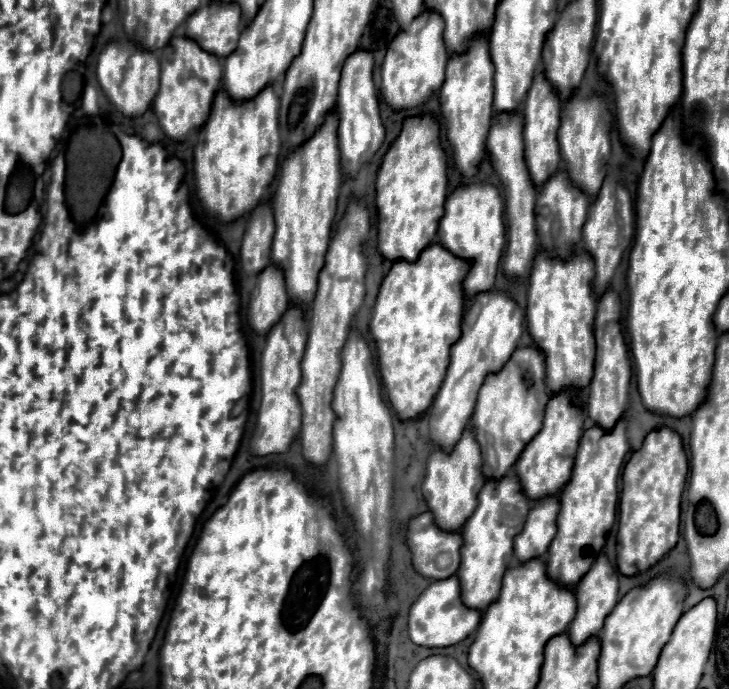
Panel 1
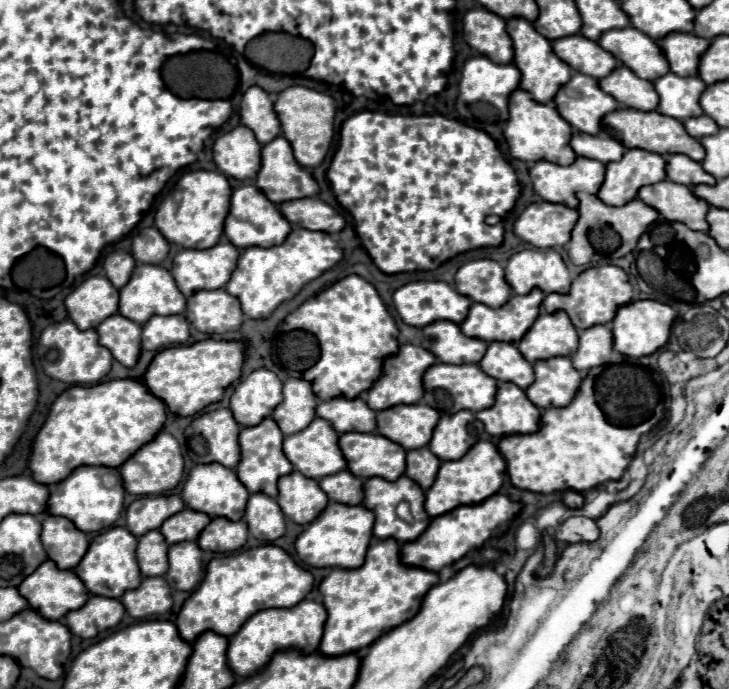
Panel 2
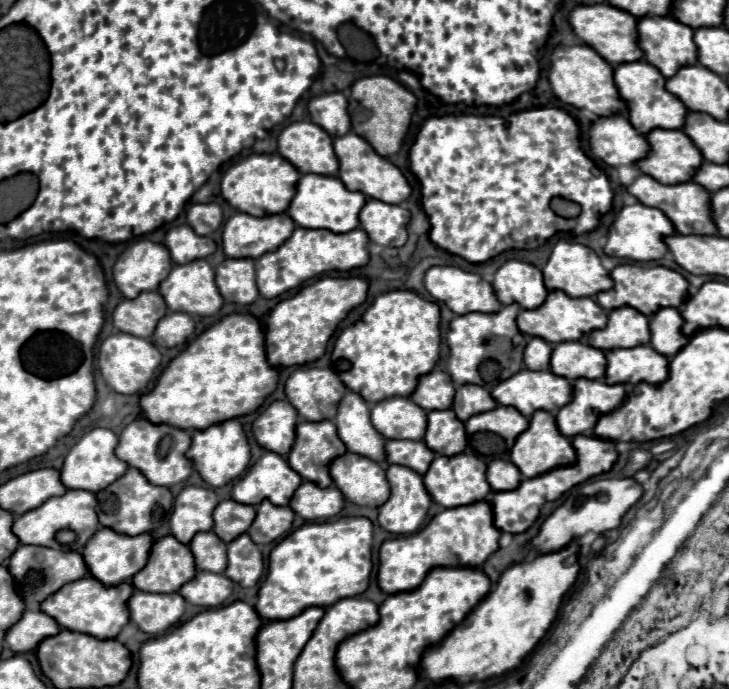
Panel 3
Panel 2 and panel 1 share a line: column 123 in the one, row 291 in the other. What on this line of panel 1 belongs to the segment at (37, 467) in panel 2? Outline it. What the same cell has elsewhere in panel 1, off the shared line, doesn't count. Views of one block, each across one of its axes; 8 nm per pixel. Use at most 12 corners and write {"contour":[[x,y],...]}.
{"contour":[[466,260],[394,262],[370,332],[400,418],[424,412],[460,338]]}

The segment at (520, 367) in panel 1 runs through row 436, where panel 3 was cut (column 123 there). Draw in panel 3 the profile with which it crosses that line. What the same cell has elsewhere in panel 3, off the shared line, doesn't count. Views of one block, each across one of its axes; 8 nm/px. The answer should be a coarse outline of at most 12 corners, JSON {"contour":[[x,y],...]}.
{"contour":[[136,468],[100,490],[100,524],[128,536],[158,530],[172,492]]}

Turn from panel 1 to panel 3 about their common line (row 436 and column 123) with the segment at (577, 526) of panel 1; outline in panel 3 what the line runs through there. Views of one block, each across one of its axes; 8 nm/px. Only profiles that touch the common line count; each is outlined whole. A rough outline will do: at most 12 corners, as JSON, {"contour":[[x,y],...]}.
{"contour":[[86,576],[42,602],[68,630],[116,638],[130,622],[128,582]]}

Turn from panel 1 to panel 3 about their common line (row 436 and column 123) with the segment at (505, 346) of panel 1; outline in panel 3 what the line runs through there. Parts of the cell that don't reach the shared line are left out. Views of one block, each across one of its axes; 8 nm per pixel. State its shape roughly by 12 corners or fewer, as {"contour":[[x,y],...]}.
{"contour":[[136,418],[116,456],[152,484],[174,486],[194,470],[190,432]]}

